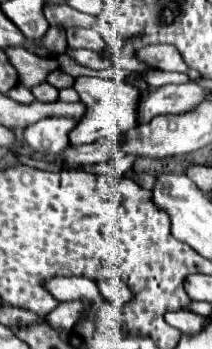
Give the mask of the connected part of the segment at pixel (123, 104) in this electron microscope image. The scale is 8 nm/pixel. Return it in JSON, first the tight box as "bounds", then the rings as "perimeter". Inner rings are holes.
{"bounds":[68,76,142,146],"perimeter":[[[88,76],[76,78],[74,90],[80,94],[80,100],[88,106],[88,114],[68,134],[70,146],[90,144],[90,142],[94,142],[98,138],[104,138],[104,136],[120,136],[122,132],[126,132],[126,130],[130,130],[132,126],[138,124],[136,102],[142,96],[142,92],[136,92],[134,88],[126,86],[126,94],[124,94],[122,86],[124,84],[118,82],[118,80],[100,80],[100,78],[88,78]],[[130,100],[132,100],[132,106],[130,106]]]}

